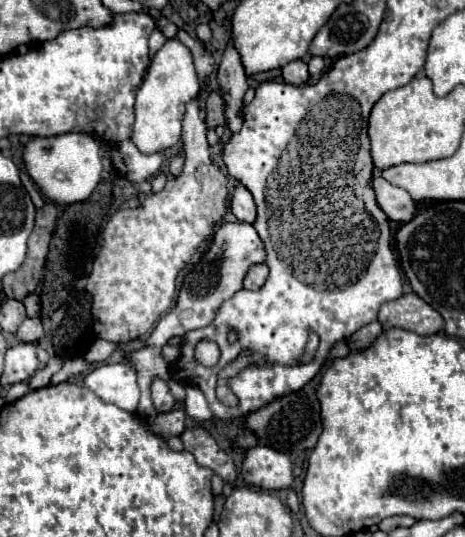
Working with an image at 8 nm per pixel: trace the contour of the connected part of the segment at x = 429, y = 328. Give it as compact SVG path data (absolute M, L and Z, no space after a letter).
M413 292L384 303L380 307L378 321L382 329L400 327L418 335L432 335L442 331L444 327L444 319L440 317L440 313L434 311L426 301L422 301Z

